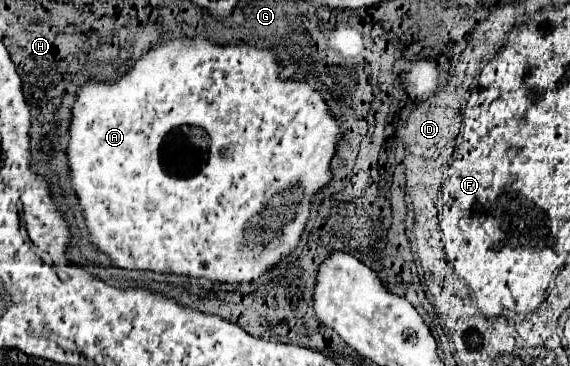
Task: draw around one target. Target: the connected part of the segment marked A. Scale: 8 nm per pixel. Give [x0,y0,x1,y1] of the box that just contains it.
[67,36,343,284]

